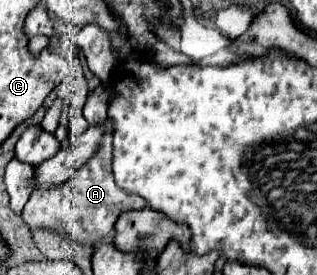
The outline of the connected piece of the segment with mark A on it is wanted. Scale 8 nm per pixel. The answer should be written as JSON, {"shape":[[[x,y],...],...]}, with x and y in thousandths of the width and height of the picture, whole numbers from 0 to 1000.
{"shape":[[[334,491],[315,520],[303,564],[196,673],[164,673],[151,687],[114,687],[69,760],[69,804],[95,833],[170,833],[202,862],[233,869],[259,891],[303,891],[315,869],[360,840],[360,811],[379,775],[416,760],[454,760],[461,731],[435,709],[397,702],[360,658],[353,629],[353,491]]]}

